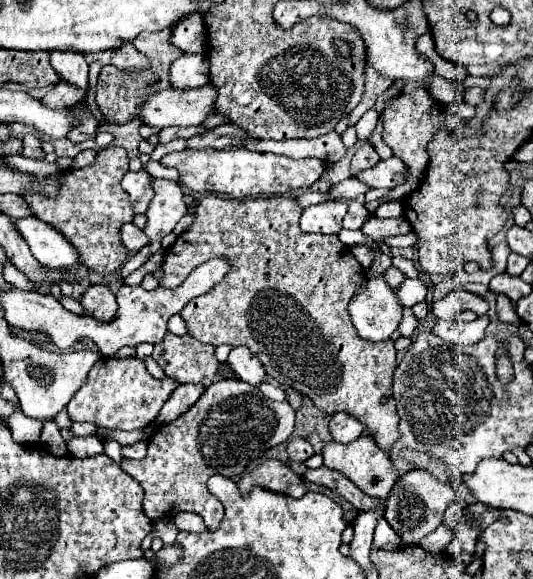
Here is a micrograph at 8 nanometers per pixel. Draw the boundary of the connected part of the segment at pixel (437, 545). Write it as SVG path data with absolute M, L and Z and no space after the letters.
M440 525L436 531L428 533L428 537L420 541L420 547L430 553L446 553L450 539L452 539L452 533L444 525Z

